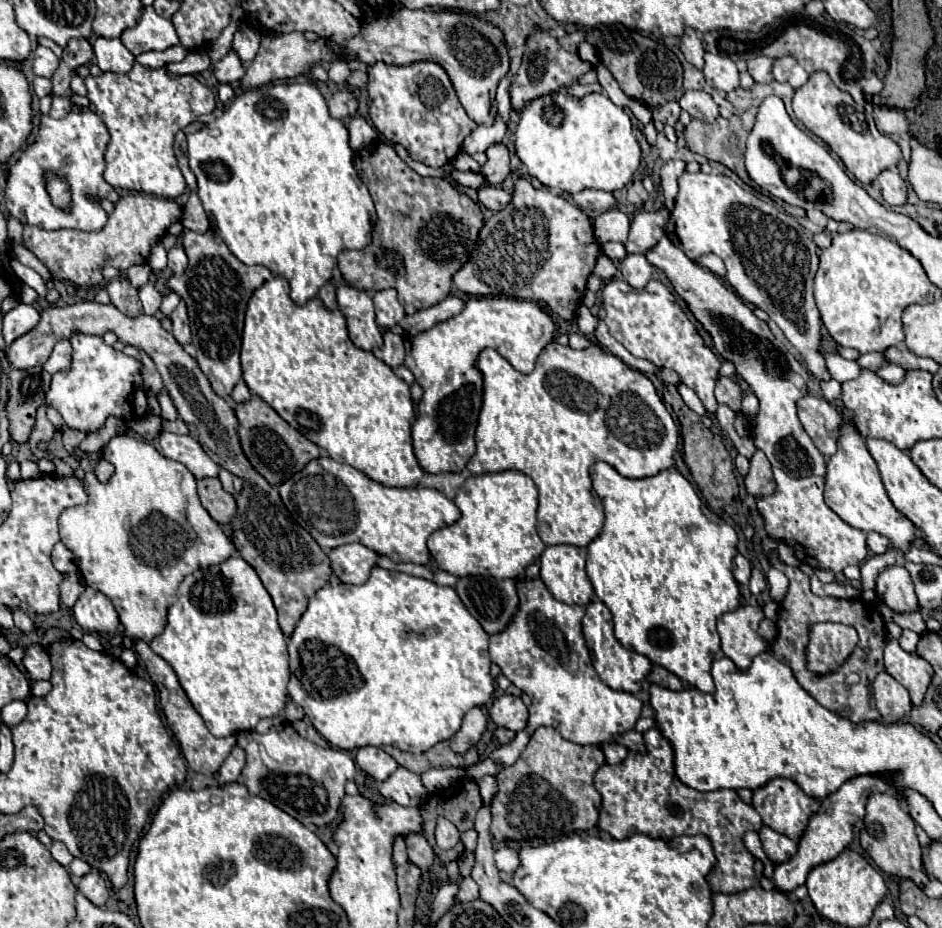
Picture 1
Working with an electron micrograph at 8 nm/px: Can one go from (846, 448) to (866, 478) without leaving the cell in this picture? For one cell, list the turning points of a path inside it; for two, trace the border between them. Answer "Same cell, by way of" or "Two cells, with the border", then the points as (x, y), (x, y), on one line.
Same cell, by way of (867, 466)

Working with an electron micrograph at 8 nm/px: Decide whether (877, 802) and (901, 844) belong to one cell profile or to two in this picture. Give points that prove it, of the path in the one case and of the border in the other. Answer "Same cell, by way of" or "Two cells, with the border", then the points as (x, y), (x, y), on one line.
Same cell, by way of (895, 819)

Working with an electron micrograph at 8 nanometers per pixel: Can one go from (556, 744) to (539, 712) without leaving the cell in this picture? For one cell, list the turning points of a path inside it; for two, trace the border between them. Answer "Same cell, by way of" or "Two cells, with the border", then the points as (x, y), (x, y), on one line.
Two cells, with the border (519, 759), (521, 752), (527, 747), (529, 738), (541, 726), (557, 728), (561, 736), (565, 740), (573, 742), (573, 744), (596, 746)

